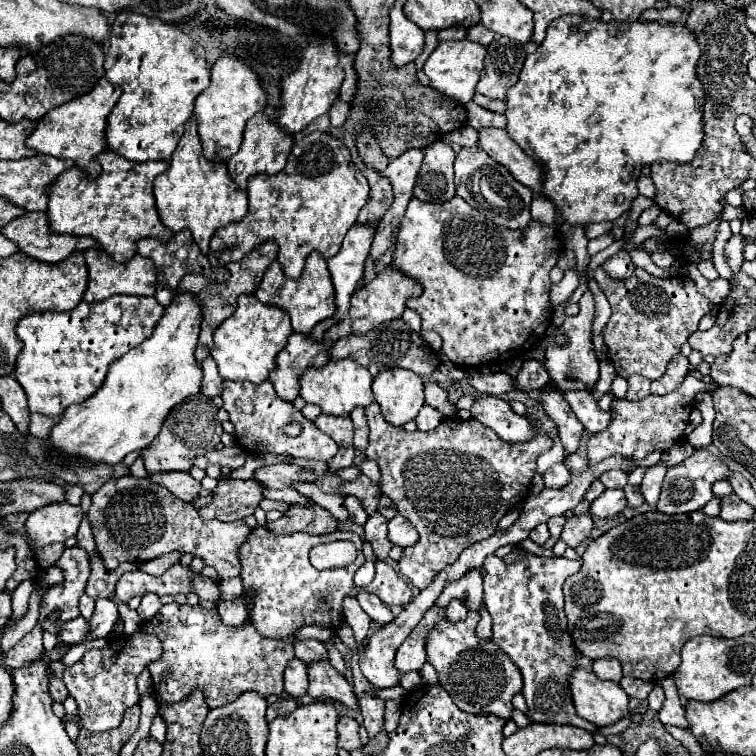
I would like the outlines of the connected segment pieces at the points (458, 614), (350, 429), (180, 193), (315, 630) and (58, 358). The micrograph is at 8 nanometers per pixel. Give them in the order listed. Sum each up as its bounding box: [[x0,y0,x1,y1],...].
[[446,601,468,621],[314,415,354,447],[154,117,248,255],[295,626,331,641],[16,295,164,417]]

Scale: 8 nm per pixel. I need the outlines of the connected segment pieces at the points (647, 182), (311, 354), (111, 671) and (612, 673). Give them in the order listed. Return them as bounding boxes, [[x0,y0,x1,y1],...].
[[638,175,656,199],[270,333,332,403],[62,629,162,731],[594,659,622,683]]

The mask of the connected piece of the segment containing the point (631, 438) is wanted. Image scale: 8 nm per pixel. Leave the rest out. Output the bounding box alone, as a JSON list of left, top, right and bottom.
[588,377,718,465]

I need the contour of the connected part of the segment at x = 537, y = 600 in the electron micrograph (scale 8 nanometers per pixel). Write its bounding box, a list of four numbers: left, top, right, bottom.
[484,555,598,733]

